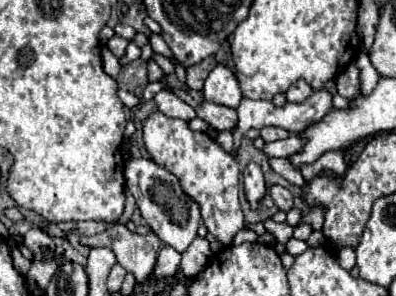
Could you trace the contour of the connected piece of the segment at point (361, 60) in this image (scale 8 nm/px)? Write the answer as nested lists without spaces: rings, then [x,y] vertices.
[[[358,53],[356,59],[354,59],[354,65],[360,71],[360,91],[358,91],[358,95],[370,95],[372,89],[376,87],[376,81],[380,79],[378,71],[372,67],[366,53]]]

